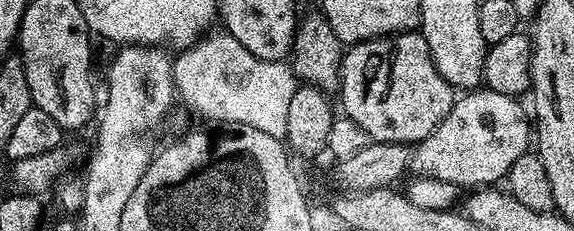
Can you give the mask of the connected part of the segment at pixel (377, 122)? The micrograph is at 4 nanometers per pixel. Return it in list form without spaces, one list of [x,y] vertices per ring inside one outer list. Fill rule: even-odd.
[[[414,30],[412,32],[398,32],[396,36],[382,38],[379,40],[364,40],[361,44],[350,47],[347,55],[341,62],[341,86],[339,89],[339,97],[341,96],[341,104],[344,111],[353,120],[359,122],[359,126],[363,126],[367,130],[367,134],[378,144],[407,144],[416,146],[421,141],[426,140],[427,137],[435,130],[435,126],[439,126],[439,122],[443,122],[445,113],[453,108],[453,101],[455,99],[454,89],[446,85],[443,74],[437,72],[437,67],[431,63],[429,59],[429,51],[427,50],[427,42],[421,38],[420,31]]]

